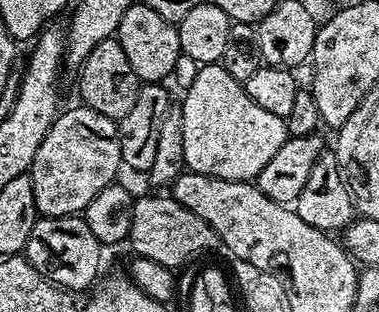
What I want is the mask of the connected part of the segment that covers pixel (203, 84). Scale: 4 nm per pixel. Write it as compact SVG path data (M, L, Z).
M205 64L200 67L198 75L191 86L183 92L180 99L181 119L183 120L183 156L185 165L192 173L215 176L232 182L247 182L256 179L267 164L271 164L271 156L283 148L287 131L285 119L275 116L259 108L251 96L247 96L244 85L237 82L234 76L221 64Z

